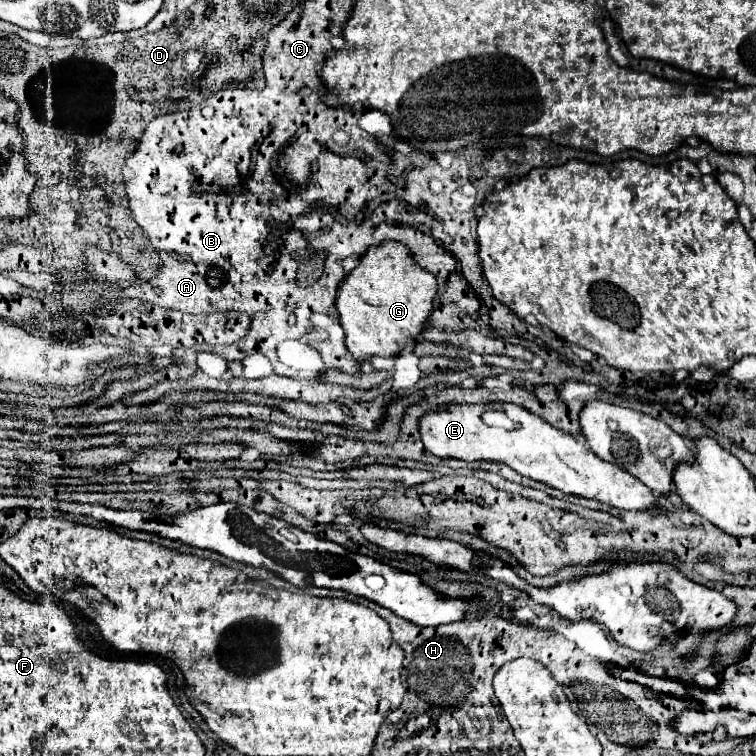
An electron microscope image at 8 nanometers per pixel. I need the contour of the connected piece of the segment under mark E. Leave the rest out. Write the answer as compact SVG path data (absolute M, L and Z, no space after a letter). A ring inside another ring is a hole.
M517 404L441 406L421 418L421 440L425 448L439 458L501 462L563 494L593 498L613 508L645 512L657 506L657 496L627 470L601 460L583 440L559 428L551 428L551 424Z

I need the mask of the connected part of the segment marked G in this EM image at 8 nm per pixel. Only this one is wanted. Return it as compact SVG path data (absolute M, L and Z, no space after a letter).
M385 242L373 246L353 268L337 290L339 322L345 330L345 346L361 364L373 356L393 358L409 342L417 340L425 328L437 294L437 280L427 270L419 268L407 246L399 242Z

